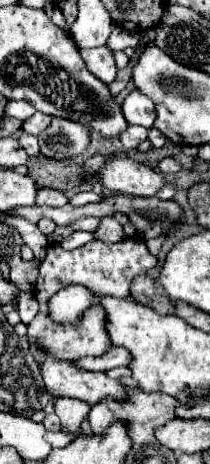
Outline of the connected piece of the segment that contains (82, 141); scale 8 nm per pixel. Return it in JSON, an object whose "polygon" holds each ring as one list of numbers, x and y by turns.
{"polygon":[[54,117,52,125,38,135,38,141,44,157,64,161,80,155,90,145,90,133,80,123]]}

